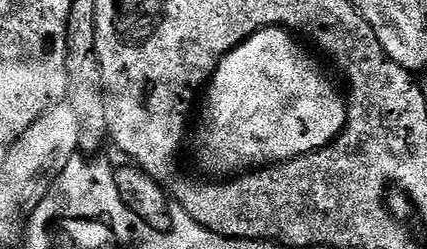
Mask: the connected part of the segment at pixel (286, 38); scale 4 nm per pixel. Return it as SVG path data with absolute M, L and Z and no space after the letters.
M280 27L260 29L258 33L247 38L242 45L231 50L218 63L217 69L213 72L213 79L209 82L207 92L204 94L204 97L206 96L205 110L201 113L201 121L205 124L201 129L201 141L209 148L209 169L213 172L213 175L237 175L242 171L268 167L282 161L290 161L296 157L301 157L305 153L313 153L317 149L323 148L324 145L331 144L340 135L342 127L345 126L346 98L342 94L341 97L337 94L336 87L325 78L324 71L313 62L311 54L305 53L305 49L300 43L302 44L290 30Z

